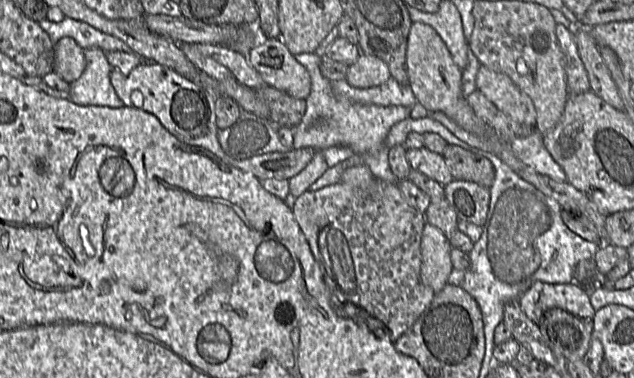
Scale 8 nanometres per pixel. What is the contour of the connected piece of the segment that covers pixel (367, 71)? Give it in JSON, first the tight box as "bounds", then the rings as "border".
{"bounds":[346,53,390,89],"border":[[[361,53],[356,62],[348,66],[346,81],[352,87],[367,89],[385,83],[390,77],[383,60]]]}

